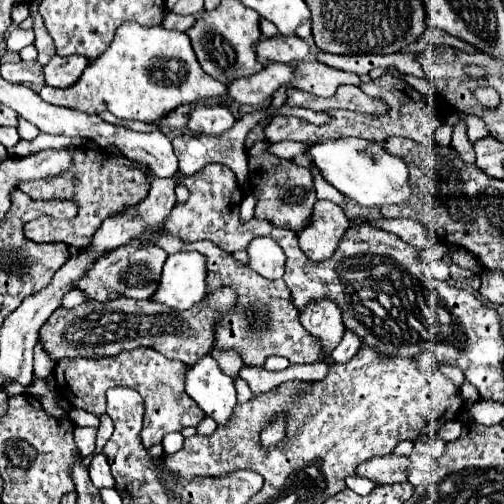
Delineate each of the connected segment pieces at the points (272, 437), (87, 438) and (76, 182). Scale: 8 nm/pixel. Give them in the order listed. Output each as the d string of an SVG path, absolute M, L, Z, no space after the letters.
M277 416L277 420L273 420L273 424L265 432L261 432L261 444L273 446L281 440L281 436L285 436L285 422L281 416Z
M81 426L75 428L73 438L81 456L89 456L95 452L95 434L97 434L97 428L81 428Z
M77 148L73 152L73 164L67 172L63 172L57 178L41 178L41 180L29 180L21 182L19 188L37 200L47 198L67 198L75 200L79 206L79 214L73 220L55 220L51 216L39 216L35 220L29 220L23 226L23 232L33 242L61 242L69 246L73 252L81 252L87 248L93 240L93 234L99 230L101 222L109 216L117 216L129 206L137 206L141 200L147 198L151 188L151 178L141 170L139 164L109 154L105 148Z

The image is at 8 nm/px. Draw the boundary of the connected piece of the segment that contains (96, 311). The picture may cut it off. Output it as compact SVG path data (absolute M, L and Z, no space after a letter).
M219 288L209 296L209 300L201 300L183 312L165 308L165 304L157 304L155 300L87 300L71 310L55 310L41 328L41 342L53 360L77 356L109 358L135 348L153 348L163 356L177 358L189 366L197 356L205 356L213 350L213 320L215 316L229 312L233 304L237 304L237 298L231 288Z

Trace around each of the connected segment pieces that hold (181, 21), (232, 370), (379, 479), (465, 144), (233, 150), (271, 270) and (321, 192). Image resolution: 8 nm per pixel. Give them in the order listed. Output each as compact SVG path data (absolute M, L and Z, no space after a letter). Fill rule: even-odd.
M167 12L165 20L163 20L163 28L167 30L181 30L185 32L189 28L189 24L195 22L195 16L181 16L181 14L175 14L175 12Z
M211 352L213 358L219 362L221 370L231 376L233 380L239 376L239 370L241 370L241 358L237 358L237 354L229 354L229 352Z
M387 454L387 456L375 456L371 460L365 460L357 466L357 474L373 480L375 484L395 484L405 482L409 472L409 458Z
M459 122L453 126L453 142L451 146L459 152L461 160L465 164L475 164L475 152L473 152L473 144L467 140L467 134L465 134L465 124Z
M257 110L257 112L251 112L251 114L245 114L241 120L235 122L233 128L229 128L227 132L223 134L183 134L183 136L177 136L173 140L173 148L177 152L177 158L179 158L179 172L183 176L189 176L189 174L195 174L199 172L201 168L205 168L207 164L211 162L217 162L217 164L225 164L229 166L233 172L235 172L237 182L239 186L246 186L245 183L248 180L249 169L247 150L245 150L245 138L249 134L249 130L261 122L263 118L267 118L267 110Z
M257 238L253 244L247 248L249 258L251 258L251 268L259 272L267 280L277 280L283 278L283 262L285 254L281 248L277 248L275 240L269 238Z
M313 176L313 180L315 180L317 198L327 198L327 200L331 200L331 202L339 204L339 206L343 206L343 204L345 204L343 194L339 194L331 184L327 184L327 182L323 180L323 176Z

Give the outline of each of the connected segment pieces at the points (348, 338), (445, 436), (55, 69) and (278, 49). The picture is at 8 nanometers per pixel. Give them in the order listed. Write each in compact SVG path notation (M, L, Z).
M345 330L345 334L343 334L343 338L341 338L341 342L339 342L339 346L331 352L331 358L333 358L335 362L351 360L353 354L359 350L359 346L361 346L361 338L359 338L355 332Z
M451 420L451 422L445 422L441 428L439 428L439 436L443 442L453 442L457 440L461 434L461 422L459 420Z
M55 56L45 68L45 82L49 86L73 86L79 76L83 74L85 66L89 64L89 60L85 56L67 56L67 58L61 58L61 56Z
M273 36L257 42L255 52L263 60L271 62L303 62L309 54L309 46L299 36Z

